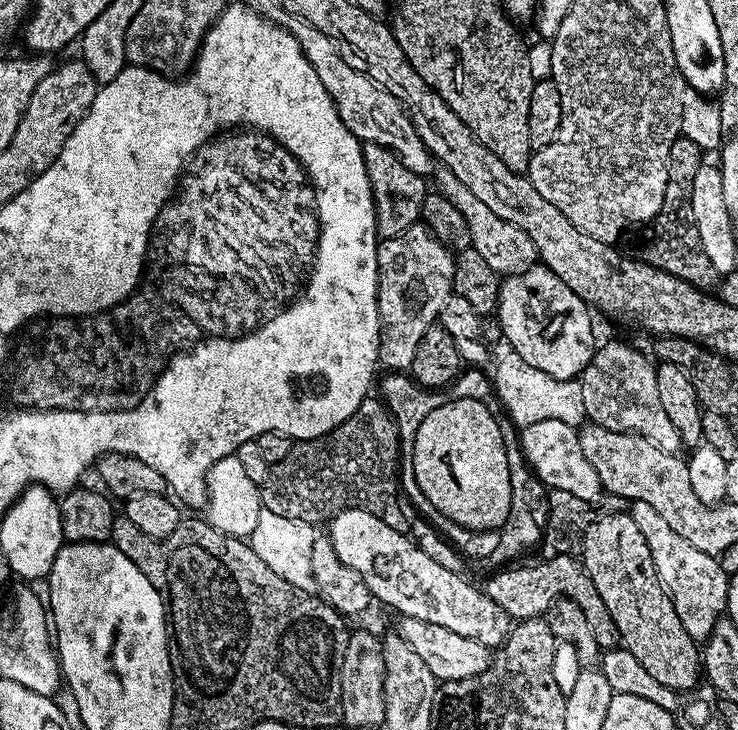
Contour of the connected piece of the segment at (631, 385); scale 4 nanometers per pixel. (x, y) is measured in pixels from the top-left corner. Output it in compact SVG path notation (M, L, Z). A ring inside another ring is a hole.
M601 343L578 377L585 414L591 423L606 430L632 432L654 442L654 446L662 450L679 453L682 448L680 435L662 406L662 398L658 398L656 368L649 360L628 344Z

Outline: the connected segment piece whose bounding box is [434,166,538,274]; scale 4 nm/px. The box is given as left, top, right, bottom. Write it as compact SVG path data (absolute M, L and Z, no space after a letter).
M437 167L435 176L440 183L439 191L447 196L450 202L454 202L462 218L466 218L466 226L470 226L471 248L478 250L478 254L482 254L482 259L490 266L490 270L494 270L497 274L515 274L537 263L534 242L530 242L530 238L522 230L518 230L518 226L498 218L498 214L490 210L490 206L478 202L478 198L474 198L474 194L470 194L470 190L466 190L466 186L462 186L462 182L458 182L458 178L454 178L454 174L447 168Z

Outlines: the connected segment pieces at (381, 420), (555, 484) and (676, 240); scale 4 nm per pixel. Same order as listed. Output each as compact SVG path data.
M369 394L364 401L334 430L322 434L313 440L302 440L293 443L292 449L286 458L277 464L271 465L268 477L260 488L260 499L263 511L282 514L282 518L294 518L313 526L323 525L347 508L361 508L374 518L382 518L386 526L394 530L407 533L408 520L396 501L398 496L398 465L400 463L400 431L394 418L388 413L388 408L383 400Z
M540 421L521 427L519 434L520 445L528 464L549 489L564 490L589 502L601 499L598 470L594 470L594 466L586 462L586 454L582 454L580 445L580 433L575 427L560 421Z
M681 134L672 147L672 166L669 171L666 194L663 196L663 206L659 214L651 221L650 236L640 250L639 259L651 268L661 269L674 277L680 277L701 290L715 287L720 275L711 265L706 250L702 249L698 226L695 225L694 210L690 208L691 187L694 173L702 163L702 149L690 138Z

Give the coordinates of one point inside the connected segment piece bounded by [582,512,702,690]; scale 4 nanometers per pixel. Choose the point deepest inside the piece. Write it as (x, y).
(614, 553)

